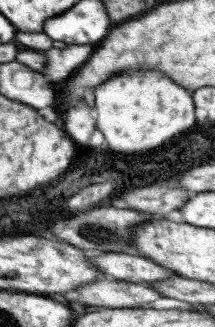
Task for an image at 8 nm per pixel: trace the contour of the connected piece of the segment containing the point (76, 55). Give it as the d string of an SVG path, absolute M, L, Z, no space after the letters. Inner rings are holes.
M92 43L68 45L65 49L51 47L46 51L46 67L41 74L50 83L60 85L88 60L96 46Z

